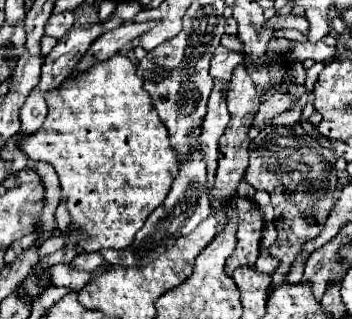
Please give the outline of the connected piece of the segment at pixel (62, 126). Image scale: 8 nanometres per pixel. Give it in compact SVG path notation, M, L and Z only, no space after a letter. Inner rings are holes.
M116 53L114 57L94 63L84 73L66 79L60 87L44 95L48 103L48 117L42 129L20 143L20 149L32 161L46 161L60 177L60 203L56 209L58 229L68 237L68 247L78 247L78 253L100 251L106 247L126 249L138 229L142 229L146 217L162 205L174 173L178 173L178 161L170 149L166 127L162 125L150 97L142 89L142 79L136 75L134 63Z

